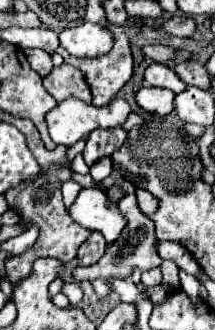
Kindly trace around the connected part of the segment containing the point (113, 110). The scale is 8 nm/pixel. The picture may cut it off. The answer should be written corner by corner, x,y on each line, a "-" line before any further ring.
68,98
46,114
50,138
56,144
72,146
84,140
96,128
118,128
126,122
130,106
126,100
114,98
106,106
84,104
82,100

